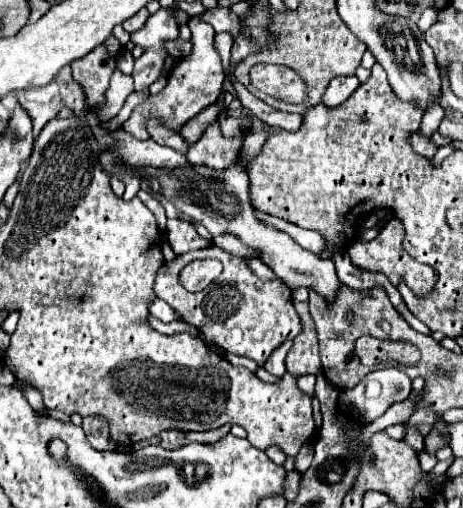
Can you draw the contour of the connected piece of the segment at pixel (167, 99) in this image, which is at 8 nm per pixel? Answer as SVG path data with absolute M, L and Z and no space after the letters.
M196 17L188 21L188 27L192 31L192 53L182 57L180 63L168 73L168 85L164 87L164 91L160 91L158 95L150 95L148 101L136 107L132 117L122 125L124 131L132 133L138 139L150 139L150 133L146 131L146 119L150 119L150 115L158 115L158 119L162 119L162 123L166 123L170 131L180 133L182 127L208 105L212 105L222 91L224 69L220 53L214 47L214 29L208 23L198 21Z

